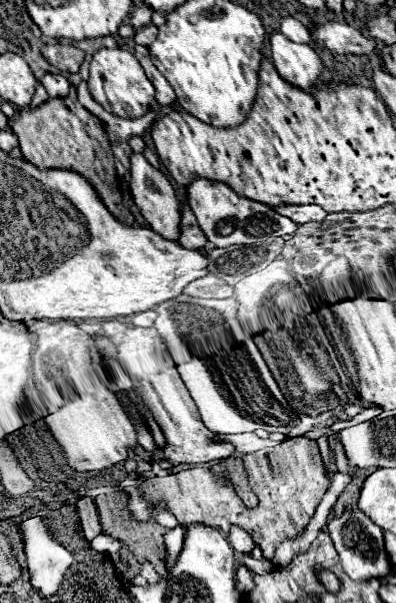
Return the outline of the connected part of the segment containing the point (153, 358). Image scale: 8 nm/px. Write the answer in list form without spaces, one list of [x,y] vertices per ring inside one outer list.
[[[104,321],[102,327],[104,333],[112,337],[118,351],[116,357],[124,367],[124,371],[128,373],[128,377],[132,379],[136,393],[144,401],[144,409],[146,409],[144,415],[148,421],[148,429],[168,461],[172,461],[174,465],[178,463],[198,465],[234,455],[234,449],[230,445],[224,443],[212,445],[212,441],[208,441],[212,433],[200,421],[200,413],[196,413],[196,405],[186,385],[180,381],[176,367],[164,365],[164,341],[158,337],[158,333],[152,333],[152,327],[140,329],[140,327],[124,325],[122,321]]]

